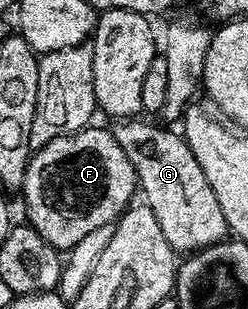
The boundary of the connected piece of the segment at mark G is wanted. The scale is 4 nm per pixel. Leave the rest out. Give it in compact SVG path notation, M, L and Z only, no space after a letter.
M135 116L115 121L112 133L134 166L140 194L146 197L143 198L145 205L152 208L156 224L160 224L160 232L164 232L164 240L168 240L176 252L193 252L223 241L228 231L224 212L220 212L220 200L216 200L216 192L212 192L212 184L208 184L204 168L200 168L185 137L142 120Z

